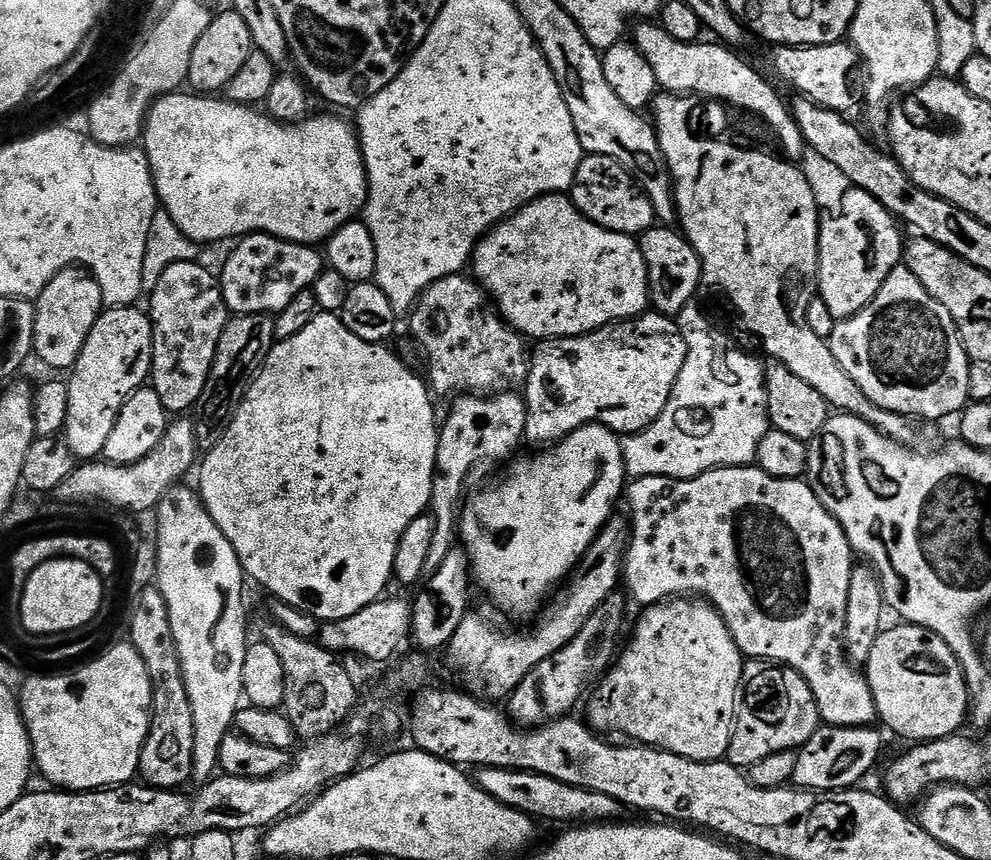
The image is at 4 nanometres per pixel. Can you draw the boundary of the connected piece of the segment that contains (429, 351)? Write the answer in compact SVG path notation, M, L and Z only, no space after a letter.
M461 274L434 282L420 295L411 316L412 336L428 359L426 380L437 397L495 394L527 380L530 352L524 349L525 337L504 321L475 279Z

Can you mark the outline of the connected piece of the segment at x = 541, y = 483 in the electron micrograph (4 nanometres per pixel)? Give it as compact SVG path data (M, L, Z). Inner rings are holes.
M583 424L578 430L574 430L555 446L549 447L547 451L545 451L548 452L545 456L536 456L533 460L513 459L511 463L507 465L507 467L509 466L508 473L506 473L497 484L492 484L489 488L484 488L481 492L474 493L473 496L471 493L471 495L463 501L462 507L458 512L458 540L459 543L460 541L464 543L465 549L463 548L463 551L468 558L471 579L475 581L475 583L477 580L494 599L505 600L512 608L537 607L536 609L539 609L541 605L549 599L553 589L561 582L567 581L572 569L575 568L578 561L586 554L586 550L594 542L596 535L599 534L601 528L603 528L614 515L614 509L612 509L612 507L615 506L616 499L618 499L619 496L621 499L622 493L626 488L626 473L624 471L622 450L620 449L621 443L621 437L609 428L603 428L601 424Z

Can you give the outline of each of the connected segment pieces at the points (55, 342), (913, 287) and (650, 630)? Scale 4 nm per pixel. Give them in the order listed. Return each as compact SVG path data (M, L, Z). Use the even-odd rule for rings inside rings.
M79 266L63 268L48 283L46 290L42 290L42 294L36 297L34 303L36 317L32 346L35 359L40 359L52 368L71 370L76 364L78 354L82 354L82 346L86 346L90 330L94 330L94 322L98 322L101 312L105 311L98 282L91 272Z
M895 268L886 282L882 282L882 290L878 290L876 297L858 314L839 321L827 342L838 366L842 366L842 370L854 378L858 390L882 410L915 416L925 422L941 422L947 416L962 413L970 403L972 364L960 341L954 318L950 318L950 310L928 293L909 268Z
M672 598L663 604L645 607L632 632L632 641L623 645L622 651L615 657L614 663L595 685L596 693L589 695L588 716L586 723L597 734L608 734L608 731L621 732L624 738L637 744L647 744L650 748L661 748L663 752L673 752L682 758L691 760L723 760L728 755L728 747L732 741L732 729L736 718L736 702L740 694L740 674L742 671L742 653L734 642L726 622L720 613L703 598Z

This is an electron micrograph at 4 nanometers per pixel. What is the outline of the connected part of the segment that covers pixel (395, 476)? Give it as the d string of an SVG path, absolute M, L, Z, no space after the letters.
M317 311L316 317L310 322L310 326L306 326L306 330L302 330L302 334L294 334L294 338L289 340L281 340L273 343L271 352L264 359L264 367L256 373L253 381L248 386L247 392L244 394L244 401L238 406L238 410L234 414L234 418L230 422L230 426L226 430L226 434L218 442L218 446L214 446L209 452L203 453L202 459L198 464L198 472L200 468L200 488L198 487L198 495L204 503L205 510L210 514L210 518L214 518L214 522L218 526L218 530L222 530L222 534L226 534L226 538L230 542L230 546L234 546L234 550L240 559L240 565L244 567L245 573L249 577L252 576L271 594L275 599L286 602L290 606L294 606L298 610L313 616L318 622L325 620L341 620L342 618L350 618L350 614L358 614L358 610L362 610L366 606L370 606L376 600L381 599L385 595L384 587L391 581L394 576L396 566L396 551L400 545L402 534L410 526L410 522L417 520L419 516L425 515L429 511L432 502L432 483L434 482L434 470L436 469L436 455L438 454L438 416L436 420L436 408L432 405L434 401L433 393L430 391L429 385L423 379L420 380L403 364L402 361L396 360L393 364L388 364L388 356L379 344L368 344L362 338L358 338L358 334L350 334L350 330L346 330L346 326L340 321L339 315Z

